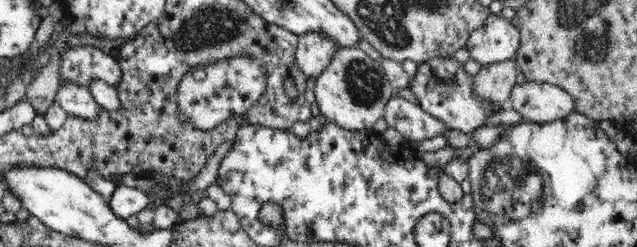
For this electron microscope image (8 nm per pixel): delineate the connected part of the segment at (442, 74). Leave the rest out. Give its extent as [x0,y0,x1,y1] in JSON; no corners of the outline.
[407,58,501,132]

